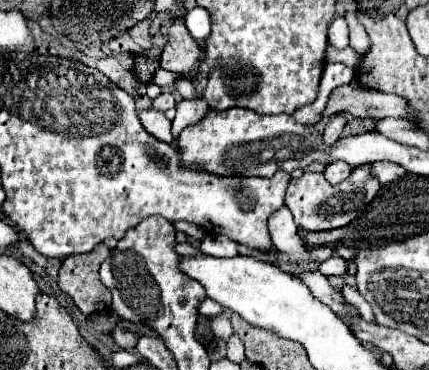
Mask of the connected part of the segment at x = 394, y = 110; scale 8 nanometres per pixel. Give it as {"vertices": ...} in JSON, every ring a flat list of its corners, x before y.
{"vertices":[[353,85,337,87,331,91,329,101,321,113,321,119,329,119,339,113,349,113,357,118,373,113,385,113,385,117,403,117,405,99,397,95,381,95,375,91,361,91]]}

